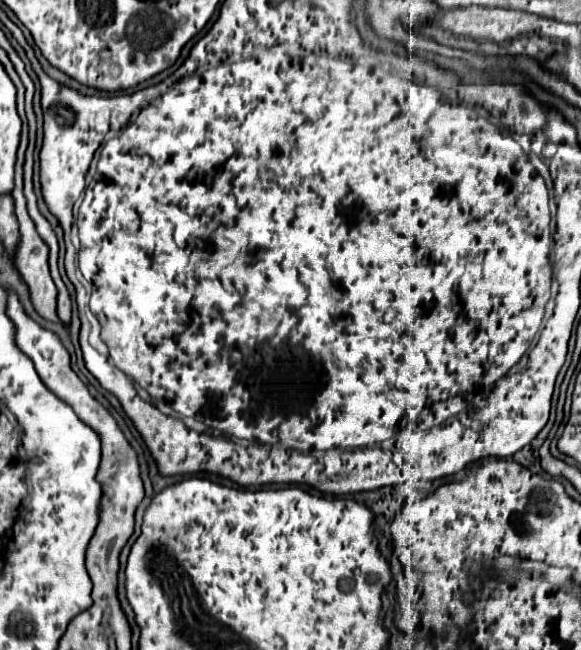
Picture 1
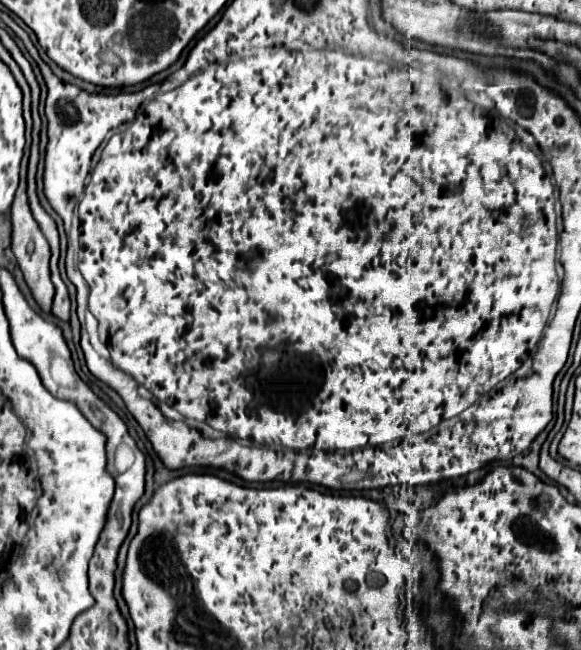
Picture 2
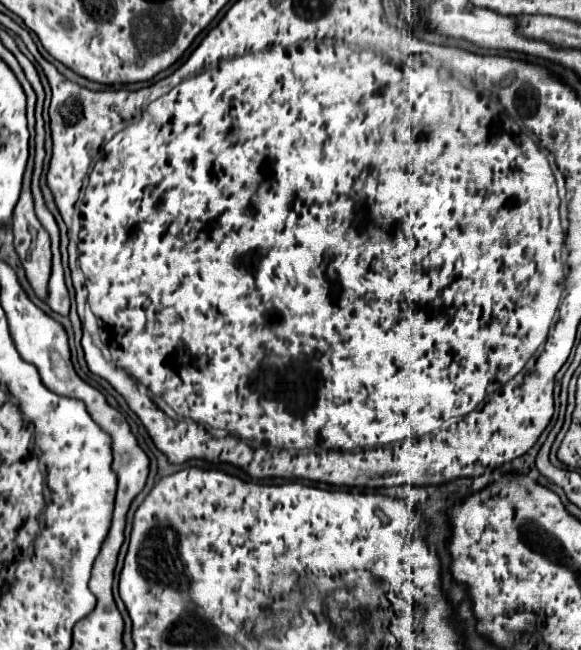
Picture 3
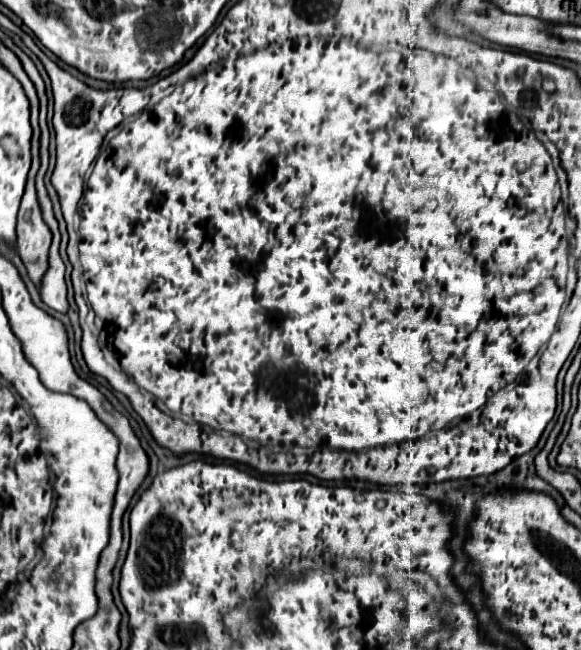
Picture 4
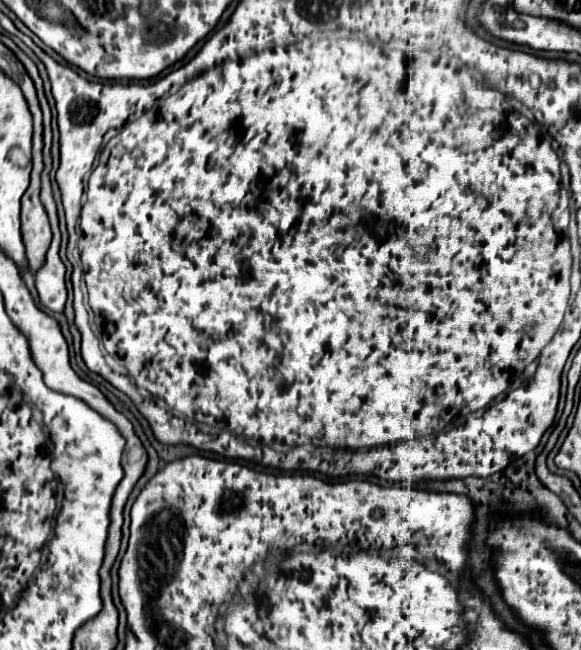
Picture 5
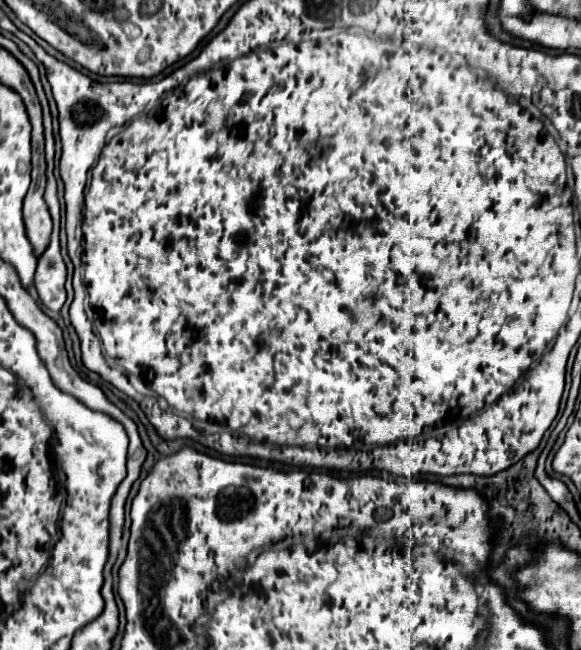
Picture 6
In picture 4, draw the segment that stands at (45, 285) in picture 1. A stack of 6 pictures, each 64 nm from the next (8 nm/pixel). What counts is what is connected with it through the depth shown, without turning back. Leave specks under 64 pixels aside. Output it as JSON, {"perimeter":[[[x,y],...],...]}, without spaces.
{"perimeter":[[[36,142],[32,148],[34,160],[28,172],[26,190],[22,196],[22,204],[18,210],[18,224],[16,224],[16,250],[28,270],[30,280],[40,290],[40,282],[48,270],[48,250],[52,234],[46,226],[46,222],[40,216],[40,206],[36,200],[36,188],[34,188],[34,176],[38,172],[40,162],[36,160]]]}

